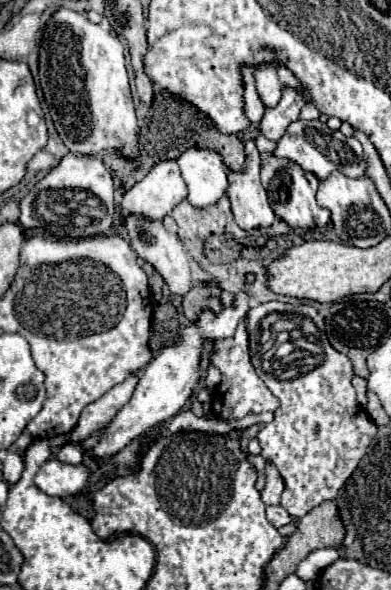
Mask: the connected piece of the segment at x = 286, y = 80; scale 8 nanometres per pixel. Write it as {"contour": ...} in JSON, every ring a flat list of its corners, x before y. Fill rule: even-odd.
{"contour":[[258,63,258,67,254,69,254,79,256,91,264,107,276,107,282,99,284,87,292,87,297,89,297,92,307,92,303,90,294,73,290,73,290,69,278,63]]}

